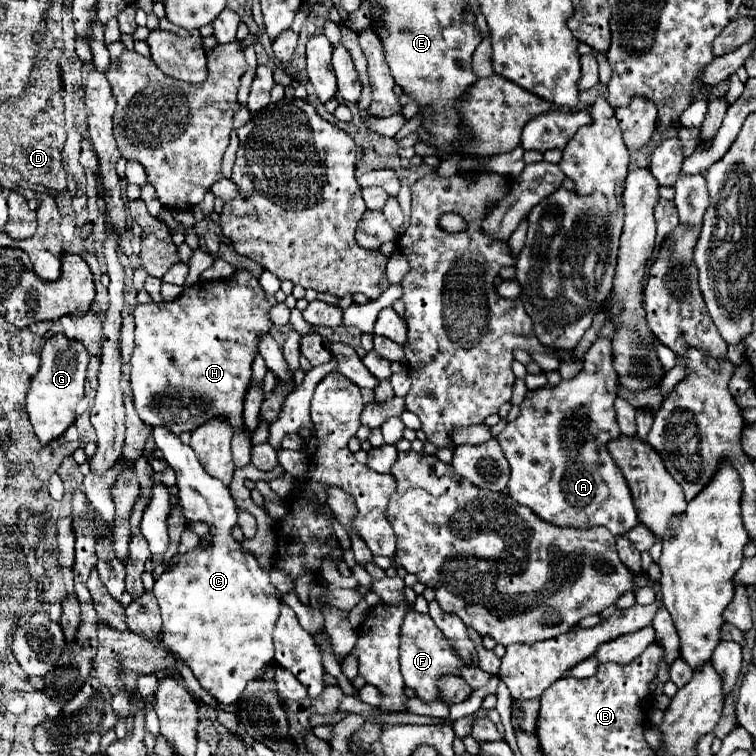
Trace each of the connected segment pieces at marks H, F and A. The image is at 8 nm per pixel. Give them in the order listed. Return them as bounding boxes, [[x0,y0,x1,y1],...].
[[130,269,272,435],[400,609,462,701],[498,337,638,535]]

